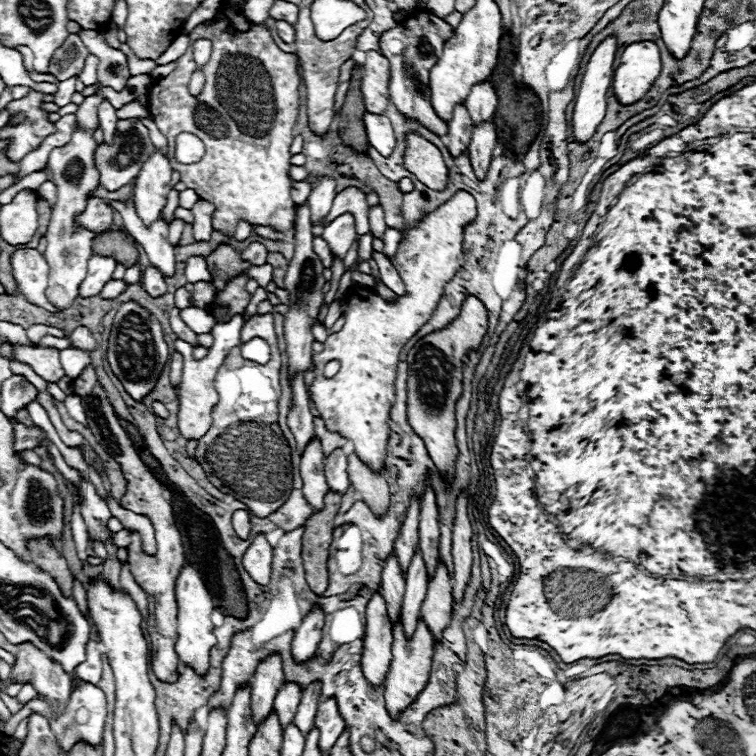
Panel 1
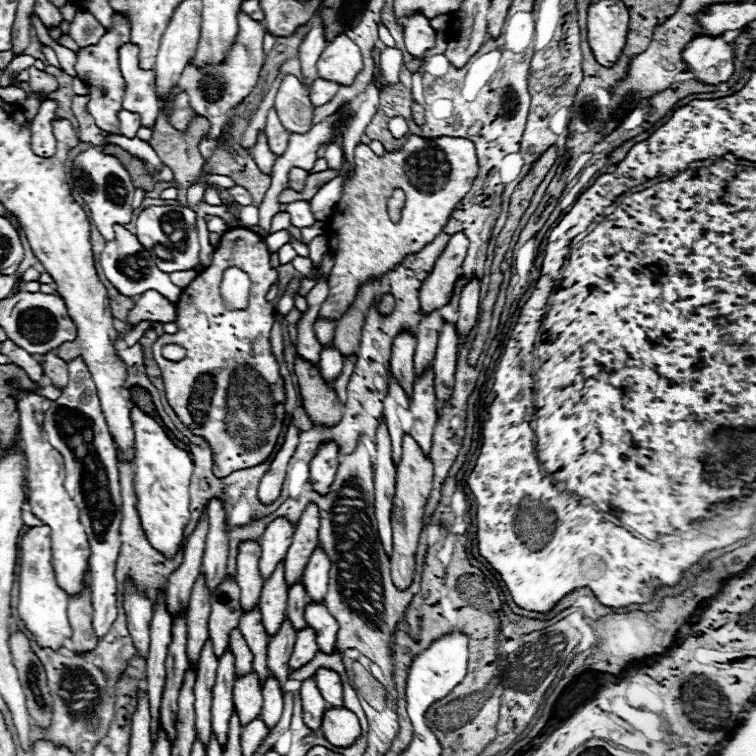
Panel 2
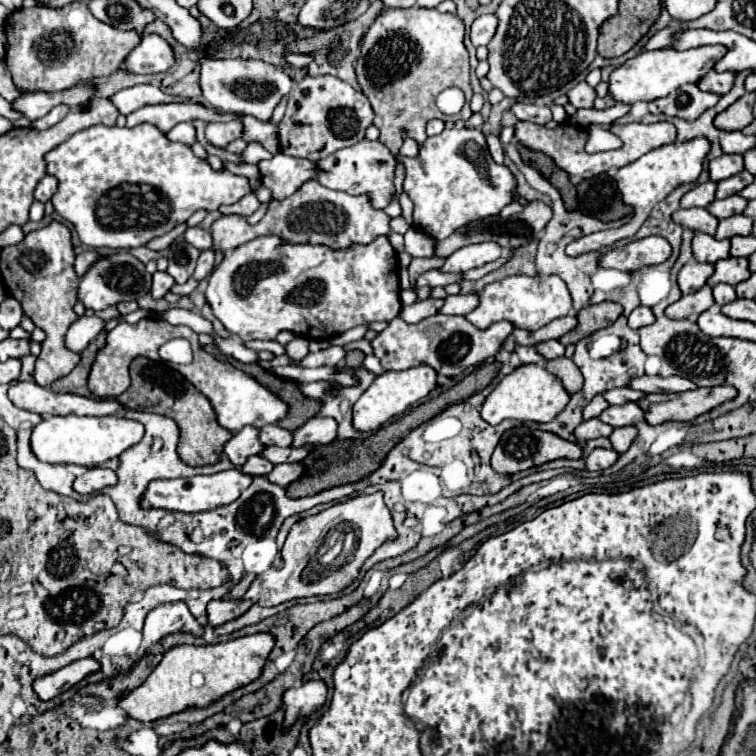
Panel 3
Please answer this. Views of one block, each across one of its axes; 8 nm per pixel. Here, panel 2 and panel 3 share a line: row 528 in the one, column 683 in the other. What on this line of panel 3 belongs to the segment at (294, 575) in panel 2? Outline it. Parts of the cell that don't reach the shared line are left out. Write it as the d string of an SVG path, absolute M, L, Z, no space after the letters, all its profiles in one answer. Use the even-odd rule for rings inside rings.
M702 286L700 290L682 296L678 302L670 304L666 308L666 316L674 318L674 320L682 320L682 318L696 318L698 314L702 314L704 310L708 310L714 304L714 296L712 296L712 288L710 286Z

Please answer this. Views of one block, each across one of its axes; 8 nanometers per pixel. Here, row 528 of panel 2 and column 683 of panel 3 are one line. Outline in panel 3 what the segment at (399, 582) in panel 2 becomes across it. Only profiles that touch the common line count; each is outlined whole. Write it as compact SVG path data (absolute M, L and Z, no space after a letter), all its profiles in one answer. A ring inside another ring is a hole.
M714 386L680 394L646 394L642 400L638 400L638 406L644 410L644 420L656 426L670 420L690 422L696 416L710 412L718 404L732 400L734 396L734 386Z

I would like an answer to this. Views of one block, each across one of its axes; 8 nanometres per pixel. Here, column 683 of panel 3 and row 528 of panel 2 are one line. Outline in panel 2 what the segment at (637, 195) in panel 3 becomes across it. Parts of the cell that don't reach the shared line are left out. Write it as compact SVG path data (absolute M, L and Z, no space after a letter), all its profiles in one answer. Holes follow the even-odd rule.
M132 408L132 426L136 442L136 460L134 460L134 488L136 488L136 510L140 516L142 530L148 542L164 556L172 558L184 542L184 528L190 518L190 478L192 478L192 458L186 450L174 446L164 428L140 408Z

